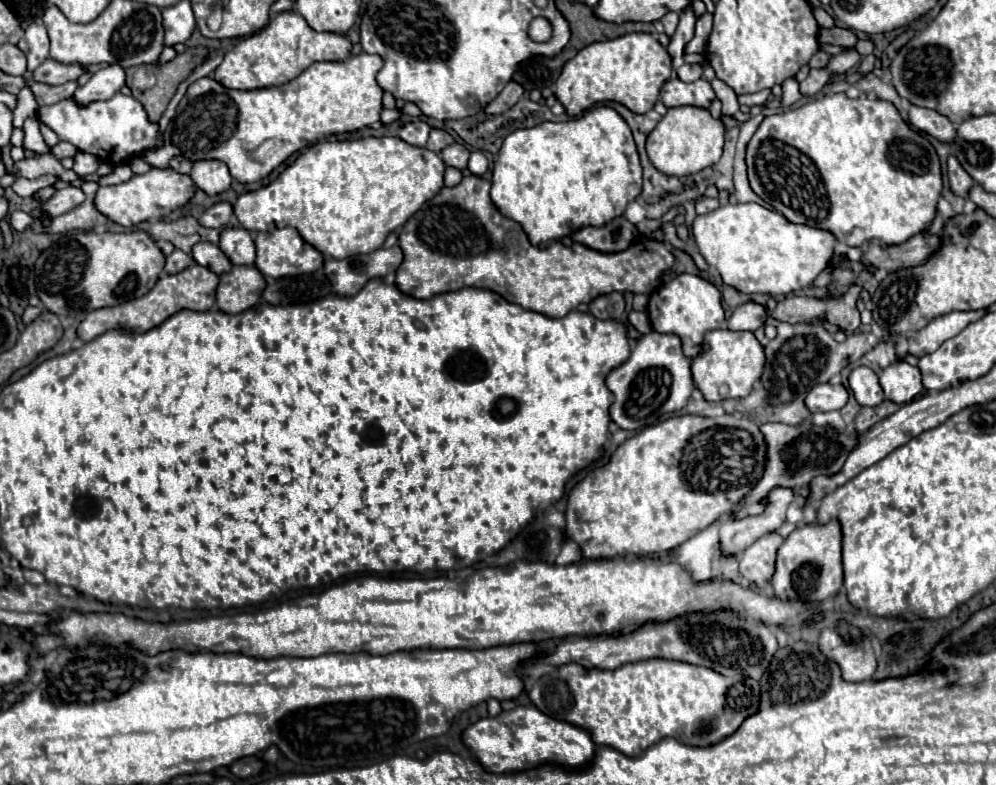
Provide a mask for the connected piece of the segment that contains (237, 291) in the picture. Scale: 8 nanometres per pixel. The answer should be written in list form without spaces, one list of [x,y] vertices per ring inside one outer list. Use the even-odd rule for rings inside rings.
[[[234,266],[228,274],[220,276],[216,302],[222,312],[244,312],[262,300],[264,288],[266,280],[256,266]]]

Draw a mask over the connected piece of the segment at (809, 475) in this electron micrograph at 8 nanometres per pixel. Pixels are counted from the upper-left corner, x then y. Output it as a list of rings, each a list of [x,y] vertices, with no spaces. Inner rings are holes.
[[[762,424],[760,432],[764,434],[766,442],[766,464],[760,482],[742,498],[740,508],[732,512],[734,520],[742,520],[746,516],[756,516],[764,512],[766,508],[766,496],[774,488],[790,488],[798,496],[808,498],[810,496],[810,482],[824,474],[832,476],[838,474],[844,468],[844,462],[848,460],[850,452],[858,446],[858,432],[838,432],[830,426],[816,426],[816,424]]]

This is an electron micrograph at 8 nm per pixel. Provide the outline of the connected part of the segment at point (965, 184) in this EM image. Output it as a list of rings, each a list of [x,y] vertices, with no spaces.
[[[948,156],[948,180],[950,180],[950,188],[954,194],[966,198],[968,190],[974,186],[974,178],[962,168],[962,164],[958,162],[956,156]]]

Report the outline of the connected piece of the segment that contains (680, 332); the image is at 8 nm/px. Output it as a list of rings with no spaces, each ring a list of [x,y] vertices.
[[[678,274],[670,282],[662,284],[650,294],[648,318],[656,332],[676,334],[682,340],[682,352],[686,358],[694,358],[700,352],[702,338],[708,330],[716,330],[724,320],[724,310],[720,304],[720,290],[702,276]]]

